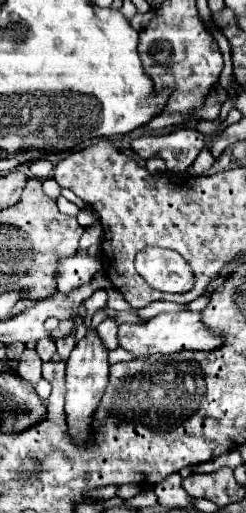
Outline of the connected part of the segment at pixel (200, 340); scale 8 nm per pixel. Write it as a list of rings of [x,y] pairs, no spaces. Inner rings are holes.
[[[192,311],[160,313],[144,325],[120,325],[118,339],[120,339],[120,347],[130,351],[134,357],[148,357],[156,353],[170,355],[178,351],[214,351],[224,343],[224,335],[210,331],[202,323],[202,313],[192,313]]]

